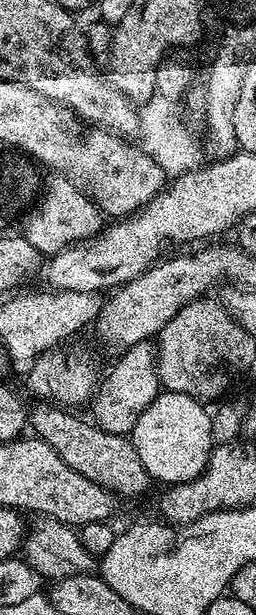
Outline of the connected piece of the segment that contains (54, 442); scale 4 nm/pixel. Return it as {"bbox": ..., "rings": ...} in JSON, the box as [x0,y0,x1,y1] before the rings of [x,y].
{"bbox":[29,406,153,498],"rings":[[[59,406],[32,407],[29,412],[29,428],[38,439],[47,443],[77,474],[85,474],[89,482],[97,482],[105,490],[109,490],[117,498],[123,496],[143,496],[153,487],[151,476],[141,466],[141,458],[137,458],[137,450],[131,445],[127,436],[118,436],[112,432],[104,432],[90,419],[78,420],[75,414]]]}

